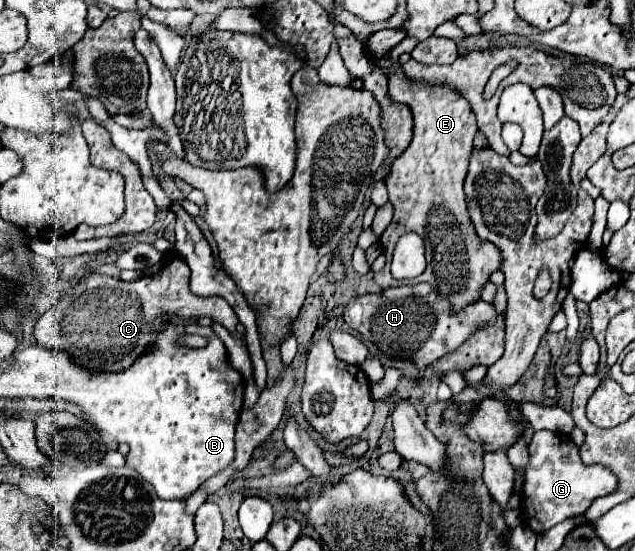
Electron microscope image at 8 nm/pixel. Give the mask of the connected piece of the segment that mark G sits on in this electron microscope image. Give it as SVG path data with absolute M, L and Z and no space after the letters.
M551 430L535 432L529 444L529 454L521 520L537 534L551 530L565 518L585 514L597 496L611 494L617 488L617 478L605 466L583 466L579 448L565 434L555 434Z

